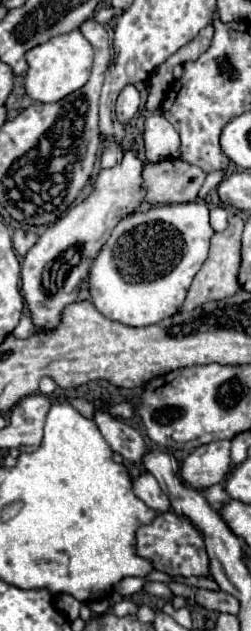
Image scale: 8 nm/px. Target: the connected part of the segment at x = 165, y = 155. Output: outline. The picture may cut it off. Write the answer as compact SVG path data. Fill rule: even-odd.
M153 114L145 120L143 140L145 140L145 158L151 164L177 158L181 154L181 140L177 130L159 114Z

